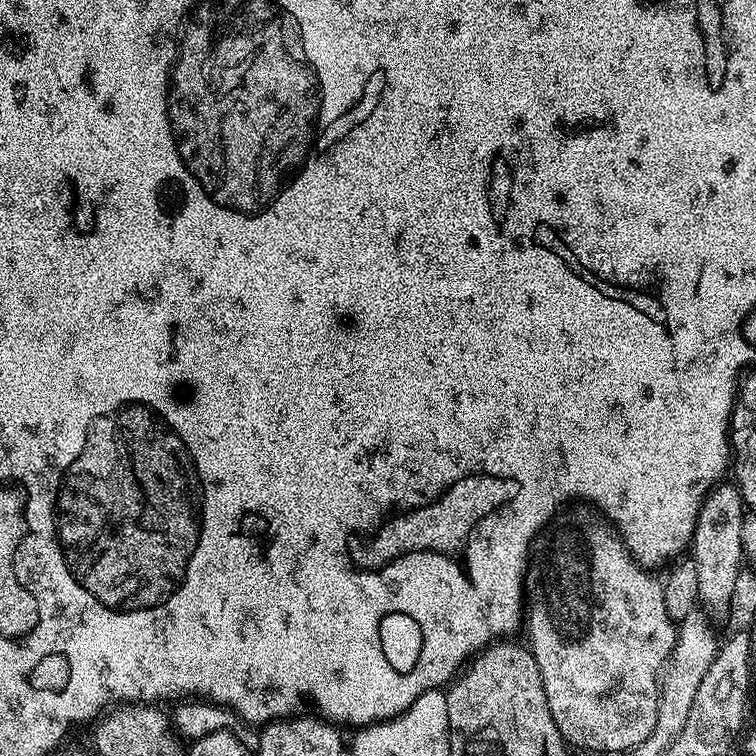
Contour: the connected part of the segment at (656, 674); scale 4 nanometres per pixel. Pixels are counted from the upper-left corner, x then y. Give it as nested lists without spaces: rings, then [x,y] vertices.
[[[591,506],[565,507],[540,529],[540,535],[532,542],[526,577],[526,632],[528,628],[526,644],[533,658],[538,662],[538,674],[542,674],[542,690],[546,690],[546,706],[550,706],[550,714],[562,734],[565,745],[573,749],[576,747],[585,748],[588,752],[626,754],[631,748],[638,746],[638,742],[646,742],[646,738],[650,738],[650,730],[654,730],[654,722],[658,722],[660,677],[664,665],[672,657],[672,651],[676,646],[678,624],[666,612],[663,583],[660,580],[656,581],[652,576],[655,575],[649,569],[643,568],[630,555],[623,538],[616,530],[616,525],[604,517],[604,513],[597,512]]]

